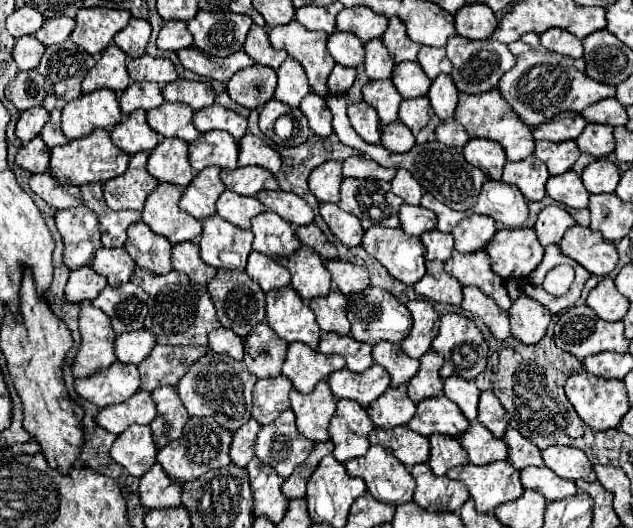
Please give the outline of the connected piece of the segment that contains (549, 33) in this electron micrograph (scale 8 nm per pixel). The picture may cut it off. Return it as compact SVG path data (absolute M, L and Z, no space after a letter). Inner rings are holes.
M547 29L545 33L541 33L541 45L553 53L561 53L567 57L581 57L583 55L583 45L581 39L577 39L575 35L571 35L565 29Z

